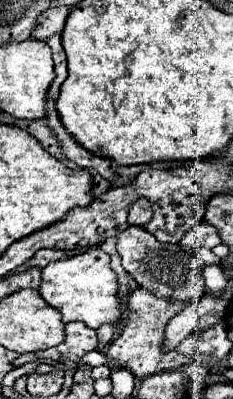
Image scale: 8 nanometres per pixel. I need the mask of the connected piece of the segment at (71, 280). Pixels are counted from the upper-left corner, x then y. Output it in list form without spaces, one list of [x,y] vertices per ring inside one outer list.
[[[92,248],[84,254],[50,262],[42,268],[42,280],[38,288],[40,296],[62,314],[62,322],[80,320],[90,328],[100,328],[102,324],[118,322],[120,320],[120,302],[116,298],[118,282],[116,274],[110,268],[110,256],[100,248]]]

